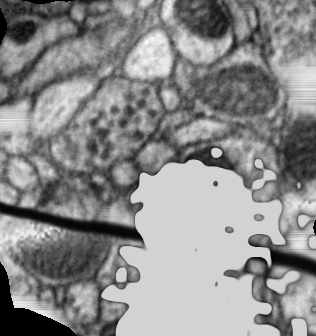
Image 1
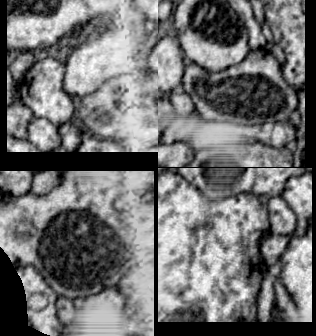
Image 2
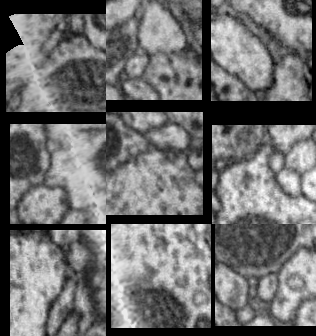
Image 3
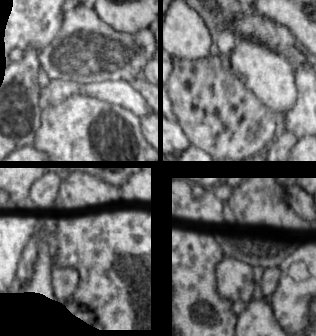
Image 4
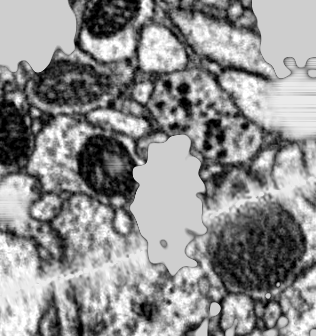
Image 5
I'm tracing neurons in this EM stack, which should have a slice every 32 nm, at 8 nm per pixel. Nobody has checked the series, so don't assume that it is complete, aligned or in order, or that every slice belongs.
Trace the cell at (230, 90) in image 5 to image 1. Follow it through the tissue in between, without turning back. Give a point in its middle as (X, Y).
(55, 105)

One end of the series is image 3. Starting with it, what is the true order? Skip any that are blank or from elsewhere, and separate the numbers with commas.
3, 2, 4, 1, 5

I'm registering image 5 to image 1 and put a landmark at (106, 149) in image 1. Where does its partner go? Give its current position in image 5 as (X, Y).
(205, 140)

